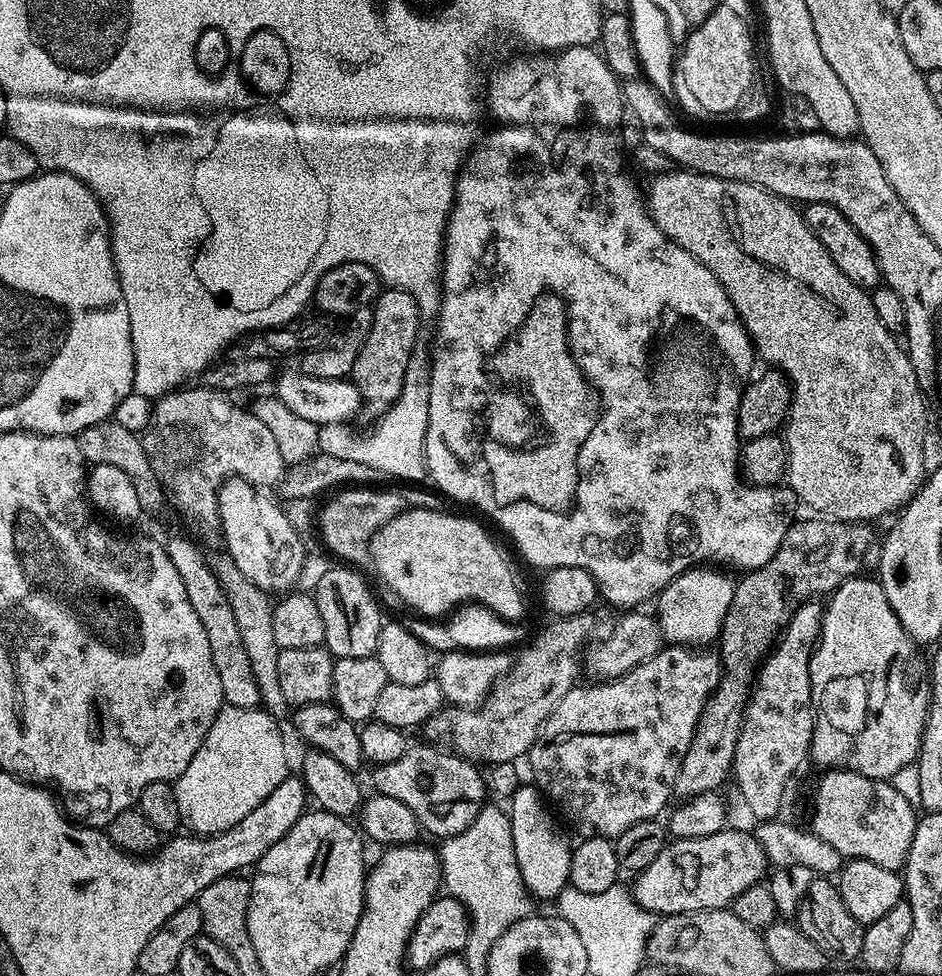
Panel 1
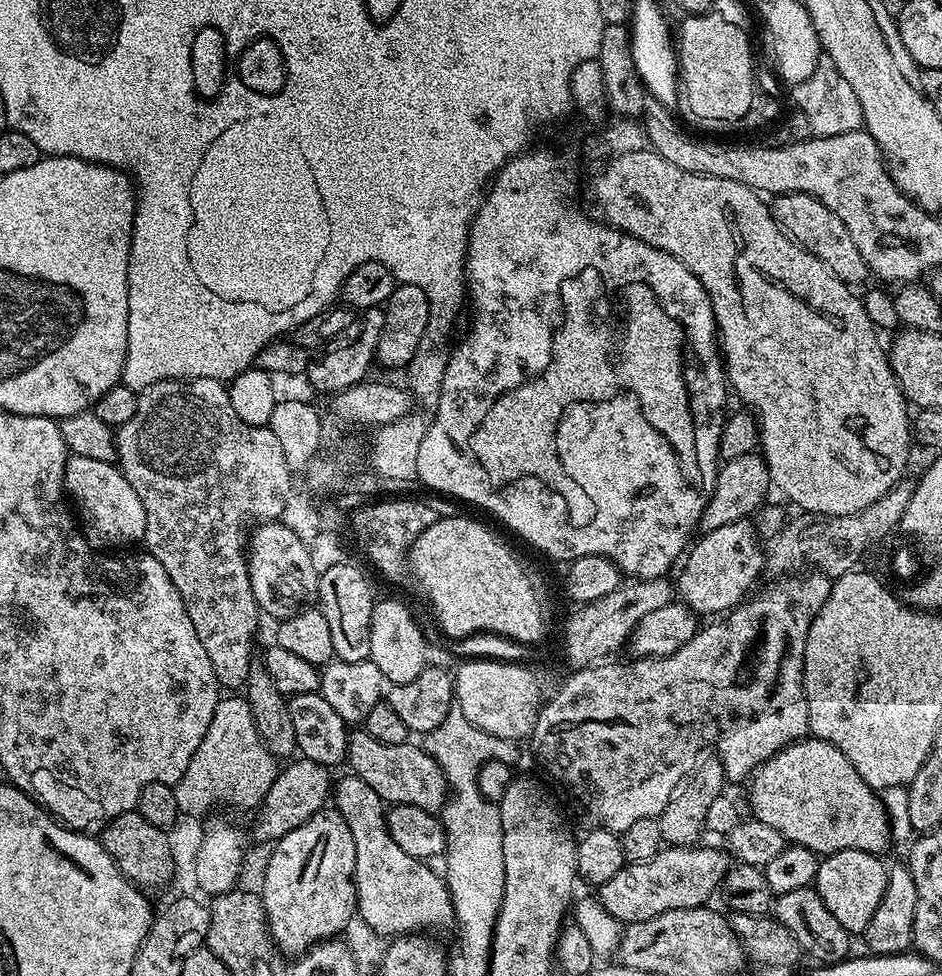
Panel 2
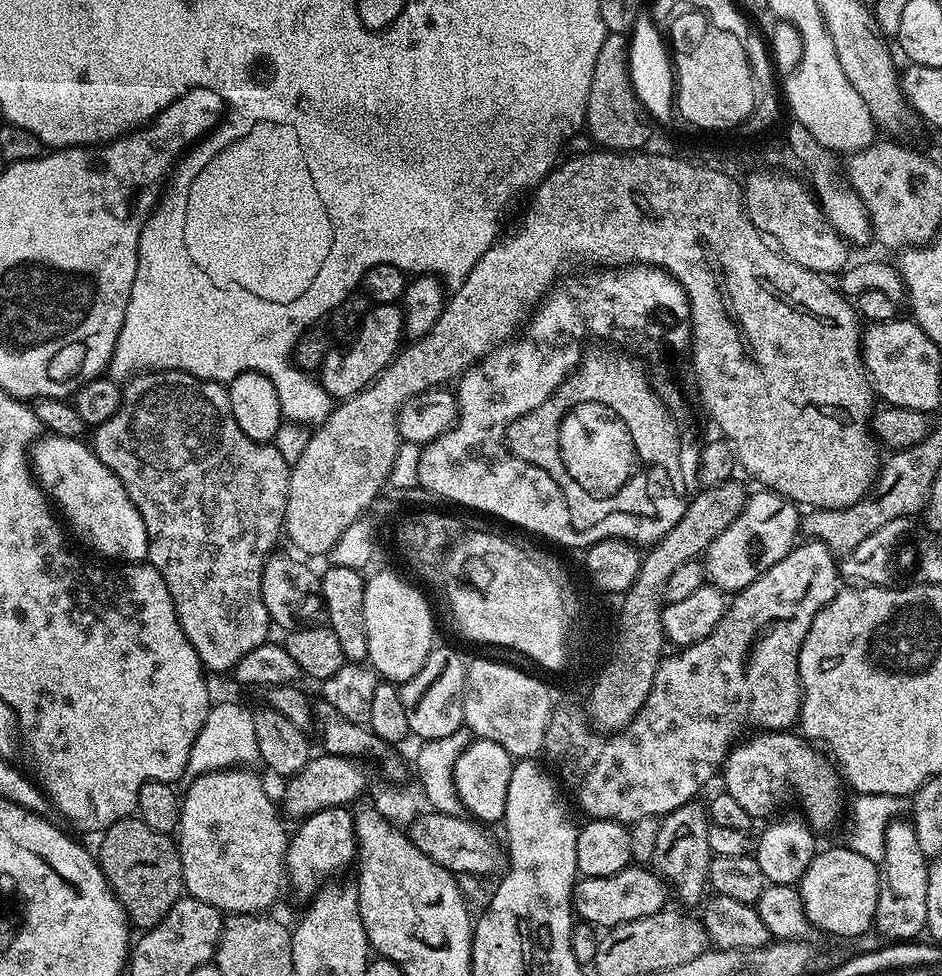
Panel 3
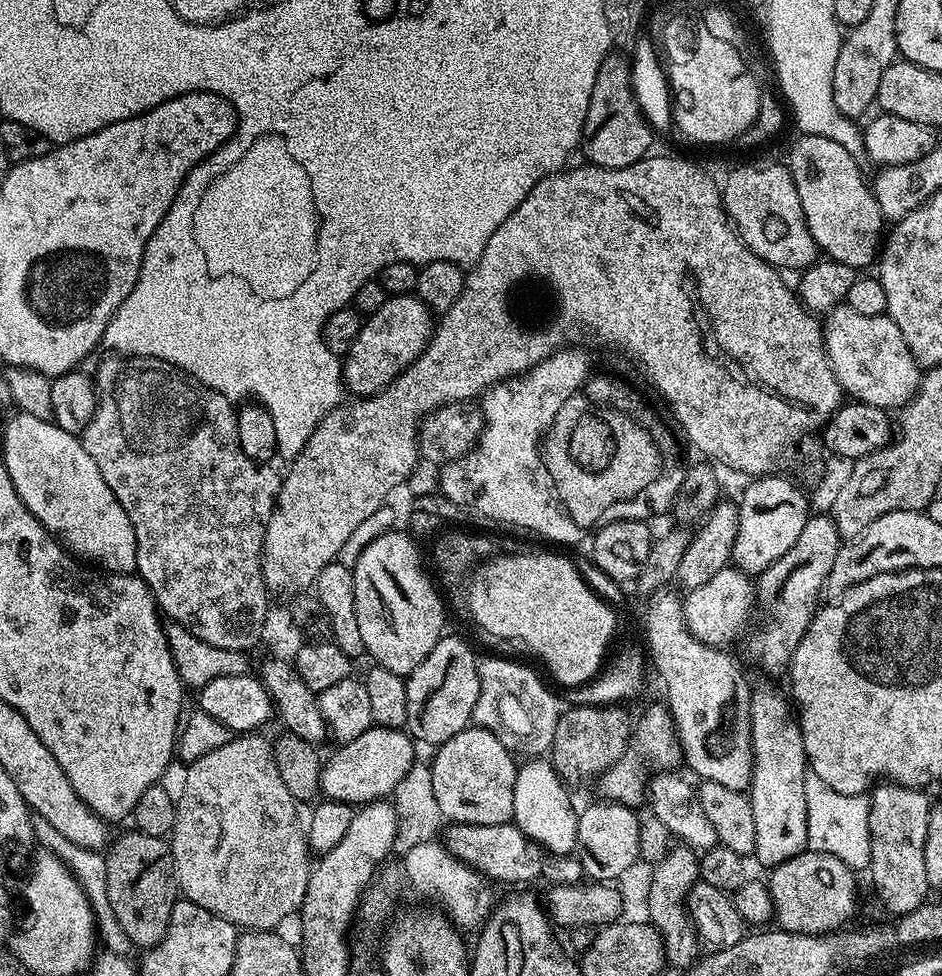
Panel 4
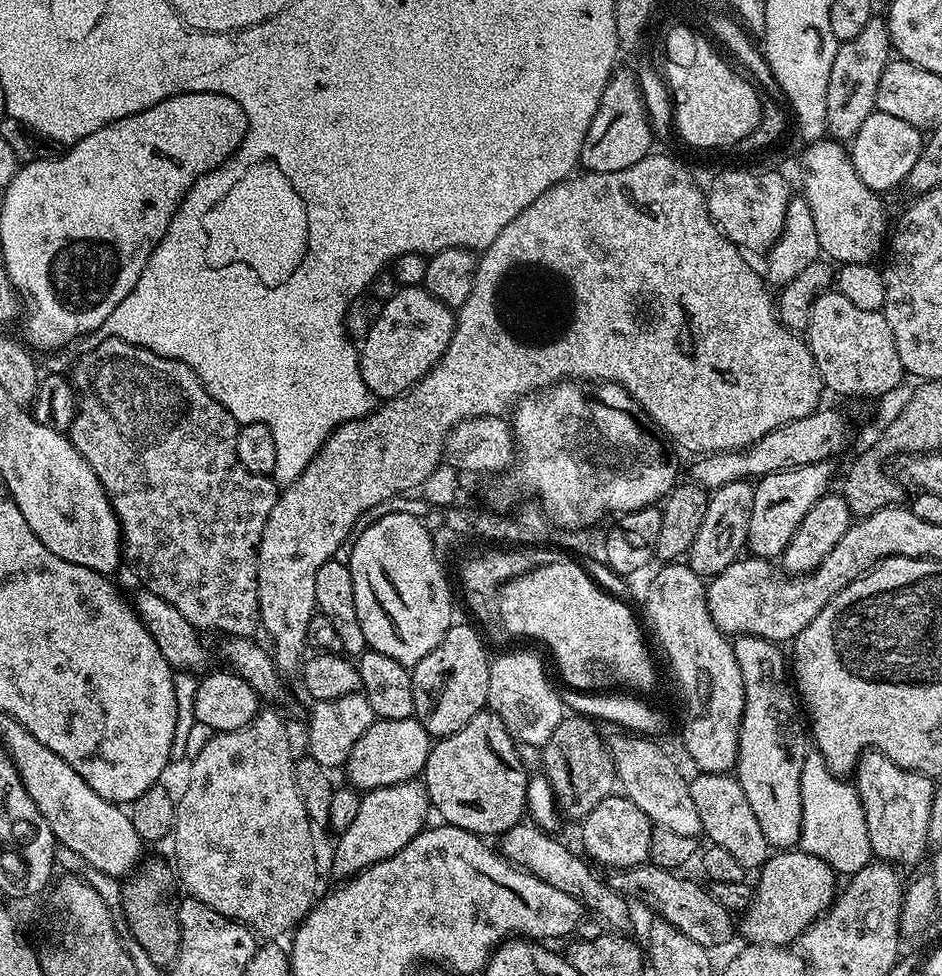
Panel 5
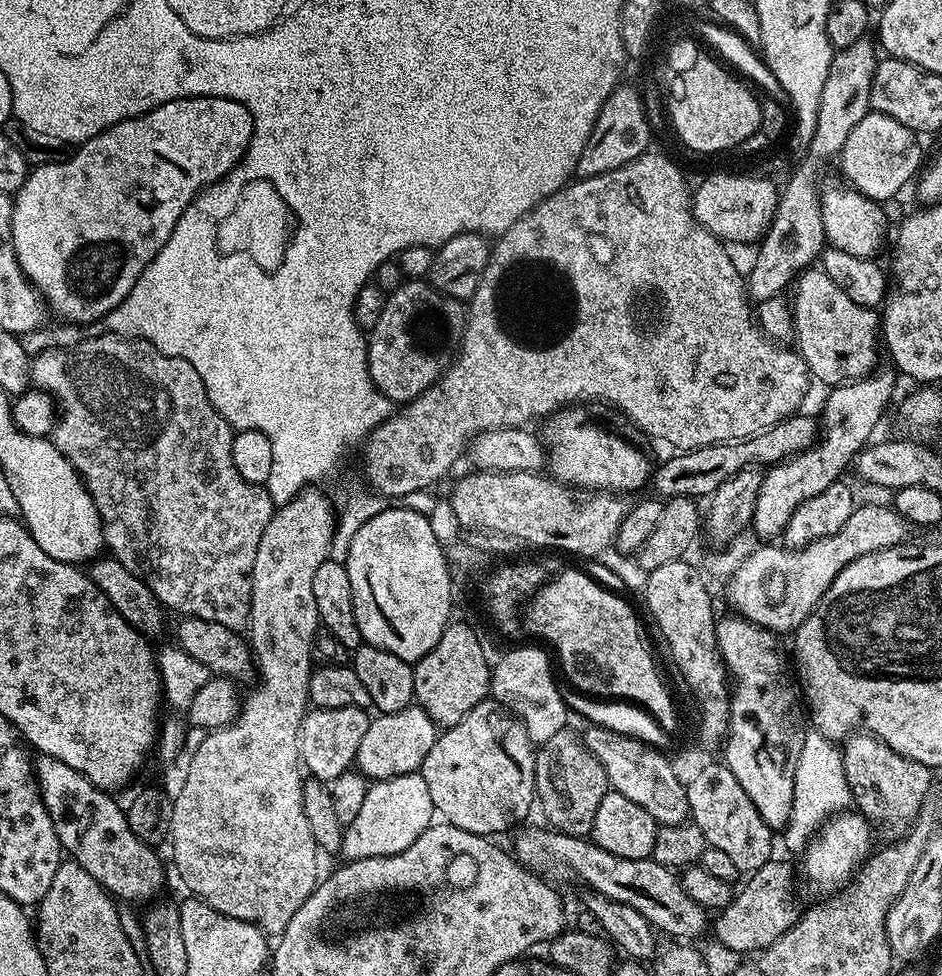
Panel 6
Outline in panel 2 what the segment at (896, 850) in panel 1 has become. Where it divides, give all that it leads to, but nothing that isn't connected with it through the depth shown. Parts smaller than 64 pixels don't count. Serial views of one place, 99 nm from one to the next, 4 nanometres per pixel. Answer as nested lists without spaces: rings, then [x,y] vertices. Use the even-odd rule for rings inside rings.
[[[815,738],[797,740],[795,744],[783,748],[781,752],[774,754],[774,758],[761,764],[752,773],[746,787],[748,787],[748,804],[752,807],[751,815],[757,820],[766,822],[766,826],[774,826],[774,830],[778,830],[778,834],[782,834],[789,845],[808,848],[817,854],[827,854],[838,850],[862,850],[863,852],[884,854],[888,848],[888,843],[894,840],[892,825],[888,823],[888,812],[884,809],[881,793],[868,785],[862,778],[862,774],[858,774],[858,770],[854,770],[854,766],[850,766],[850,758],[846,758],[846,754],[842,754],[842,750],[838,750],[838,746],[834,746],[829,740],[817,740]]]

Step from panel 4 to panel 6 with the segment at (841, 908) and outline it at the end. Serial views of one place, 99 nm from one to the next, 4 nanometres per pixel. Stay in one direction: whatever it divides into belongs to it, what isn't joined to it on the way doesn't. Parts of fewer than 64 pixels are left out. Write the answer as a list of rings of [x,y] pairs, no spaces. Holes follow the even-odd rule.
[[[779,858],[767,860],[757,872],[751,873],[743,881],[744,889],[737,891],[733,895],[732,900],[725,908],[719,909],[717,918],[714,920],[714,932],[716,928],[716,936],[729,948],[732,952],[744,952],[740,954],[751,954],[757,952],[759,948],[770,946],[778,938],[782,938],[782,934],[786,934],[786,930],[790,930],[796,925],[798,919],[798,911],[796,912],[796,896],[792,893],[792,887],[795,886],[797,877],[794,875],[794,868],[788,864],[783,864]]]

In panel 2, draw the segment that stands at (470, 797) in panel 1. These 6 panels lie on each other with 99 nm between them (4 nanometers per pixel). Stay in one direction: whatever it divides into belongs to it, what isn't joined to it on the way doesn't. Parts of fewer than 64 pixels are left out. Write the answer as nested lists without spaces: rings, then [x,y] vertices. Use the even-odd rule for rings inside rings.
[[[356,730],[348,737],[348,755],[346,764],[351,775],[362,778],[384,800],[385,805],[409,804],[418,806],[418,810],[436,814],[443,809],[450,793],[448,779],[442,766],[430,758],[428,751],[419,743],[409,742],[398,746],[386,746],[378,738],[370,738],[363,730]]]

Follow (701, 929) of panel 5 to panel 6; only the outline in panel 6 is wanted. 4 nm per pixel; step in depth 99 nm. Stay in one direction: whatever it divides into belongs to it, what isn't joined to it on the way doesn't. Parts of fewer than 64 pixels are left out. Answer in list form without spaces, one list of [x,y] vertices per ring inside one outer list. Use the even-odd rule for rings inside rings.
[[[544,826],[528,827],[521,827],[515,833],[516,841],[513,842],[511,851],[518,863],[529,872],[535,872],[541,878],[551,877],[552,868],[557,868],[560,872],[573,872],[582,883],[588,884],[584,886],[591,891],[606,898],[614,898],[614,902],[634,906],[634,910],[638,910],[638,914],[642,914],[642,918],[646,918],[646,922],[650,922],[657,933],[664,935],[665,932],[668,938],[692,942],[695,941],[695,936],[702,935],[707,928],[709,931],[709,913],[698,902],[694,902],[686,890],[682,890],[679,875],[673,869],[650,858],[618,858],[618,854],[610,854],[593,844],[591,839],[582,836],[563,836],[561,832]]]

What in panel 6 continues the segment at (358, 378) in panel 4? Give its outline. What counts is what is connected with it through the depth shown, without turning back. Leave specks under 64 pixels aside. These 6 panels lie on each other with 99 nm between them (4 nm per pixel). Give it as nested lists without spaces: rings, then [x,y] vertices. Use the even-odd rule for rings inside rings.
[[[408,280],[398,290],[387,293],[387,298],[386,306],[382,310],[382,318],[378,318],[378,326],[370,329],[366,336],[368,342],[368,369],[370,370],[370,378],[374,382],[374,386],[378,390],[382,390],[382,394],[386,394],[386,398],[390,398],[393,405],[403,406],[414,398],[418,398],[430,386],[434,386],[437,380],[448,371],[448,367],[450,367],[456,353],[460,350],[460,342],[464,339],[466,308],[461,301],[455,300],[454,297],[448,296],[444,292],[439,292],[438,289],[432,287],[431,283],[424,280]]]

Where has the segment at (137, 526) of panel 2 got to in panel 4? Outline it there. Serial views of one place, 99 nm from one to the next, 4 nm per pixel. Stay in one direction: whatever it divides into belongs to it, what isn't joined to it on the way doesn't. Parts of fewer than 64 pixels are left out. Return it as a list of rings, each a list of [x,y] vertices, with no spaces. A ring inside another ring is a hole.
[[[19,410],[4,424],[4,456],[2,462],[10,474],[10,482],[22,498],[26,510],[42,522],[50,535],[55,536],[73,556],[84,562],[91,562],[106,572],[132,574],[136,572],[136,539],[134,526],[122,510],[122,502],[114,498],[114,490],[106,486],[102,470],[94,466],[94,458],[86,454],[83,443],[73,433],[62,430],[52,420],[34,418]]]

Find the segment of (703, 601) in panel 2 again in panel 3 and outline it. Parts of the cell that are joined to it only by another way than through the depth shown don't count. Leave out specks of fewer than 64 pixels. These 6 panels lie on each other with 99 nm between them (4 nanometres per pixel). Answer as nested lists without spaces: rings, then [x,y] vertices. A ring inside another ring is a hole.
[[[753,491],[749,495],[742,514],[738,514],[738,518],[734,518],[734,522],[730,522],[730,526],[726,526],[726,530],[722,530],[722,534],[718,534],[718,538],[714,538],[714,542],[702,557],[707,583],[713,584],[715,588],[725,594],[740,592],[746,586],[750,586],[750,582],[757,580],[766,570],[770,570],[770,566],[774,566],[774,562],[782,562],[782,558],[786,558],[788,551],[796,547],[798,537],[801,535],[802,512],[793,501],[786,496],[780,496],[777,492],[756,491],[760,492]]]

